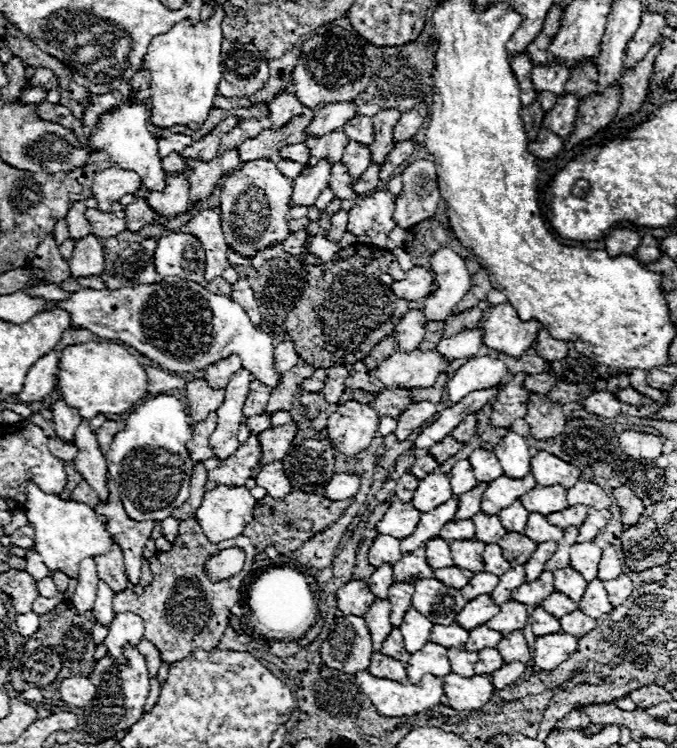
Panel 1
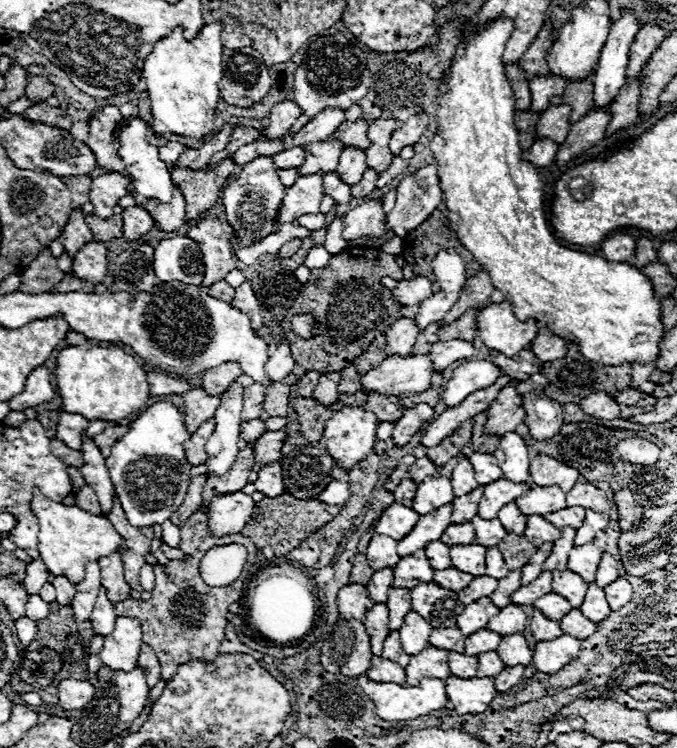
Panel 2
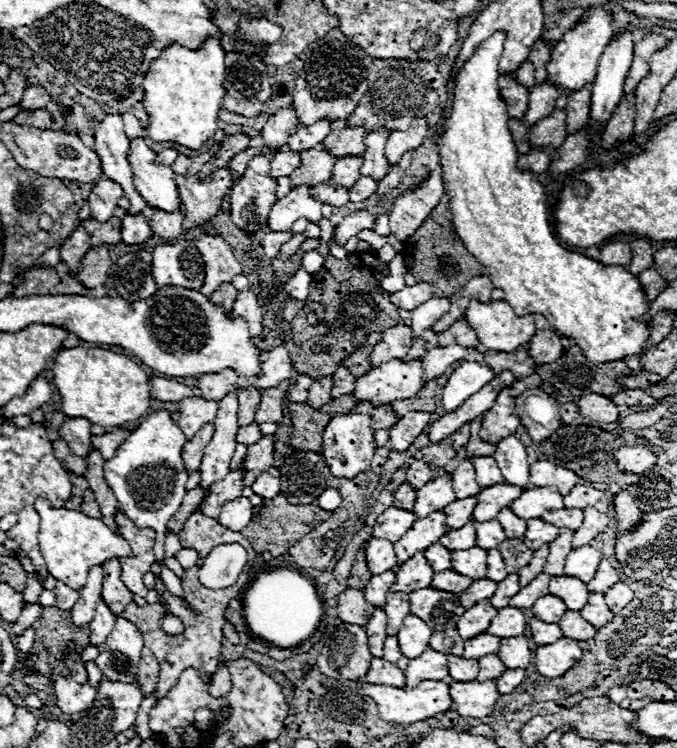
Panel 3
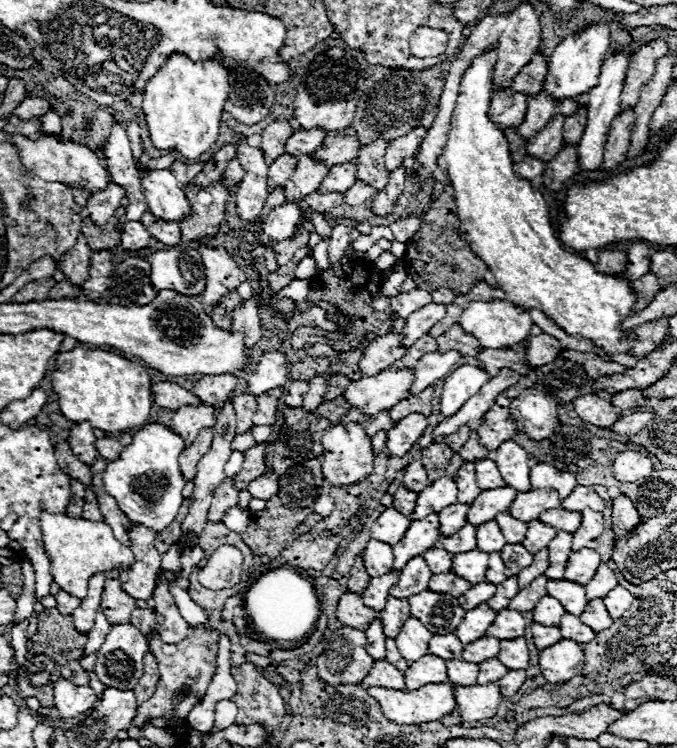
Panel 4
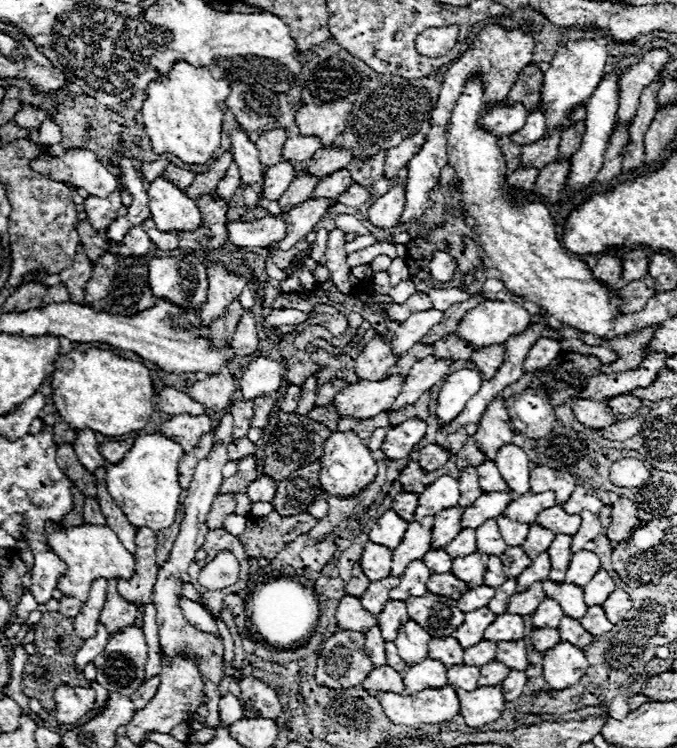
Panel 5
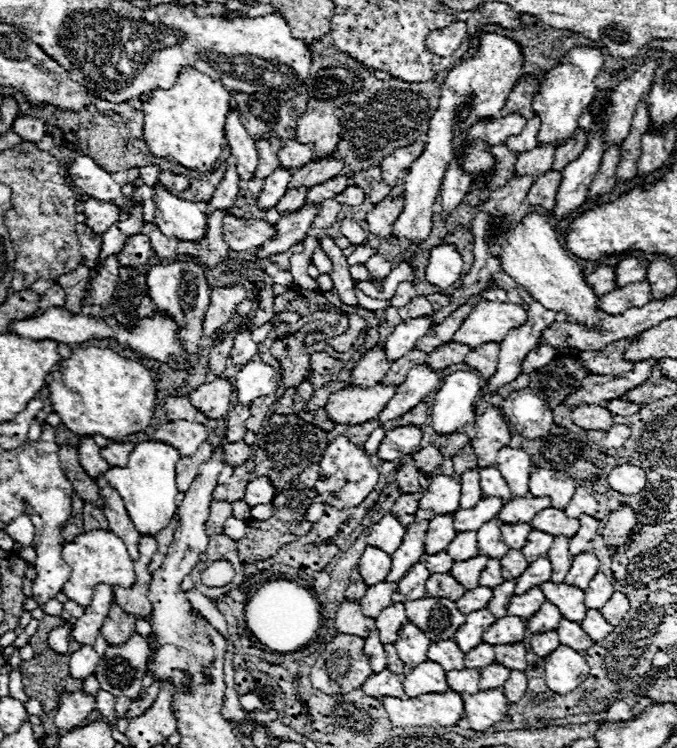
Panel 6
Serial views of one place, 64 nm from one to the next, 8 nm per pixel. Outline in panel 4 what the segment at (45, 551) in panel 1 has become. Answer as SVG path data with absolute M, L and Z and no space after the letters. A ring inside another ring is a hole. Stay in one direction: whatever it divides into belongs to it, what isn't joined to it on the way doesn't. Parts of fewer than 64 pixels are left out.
M46 510L40 516L40 530L42 530L42 542L44 552L50 558L50 572L54 576L54 582L64 588L66 592L72 592L74 596L84 598L88 590L88 580L96 572L106 572L108 568L126 568L132 564L134 554L132 550L118 542L104 522L94 522L86 518L70 518L68 514L48 514Z

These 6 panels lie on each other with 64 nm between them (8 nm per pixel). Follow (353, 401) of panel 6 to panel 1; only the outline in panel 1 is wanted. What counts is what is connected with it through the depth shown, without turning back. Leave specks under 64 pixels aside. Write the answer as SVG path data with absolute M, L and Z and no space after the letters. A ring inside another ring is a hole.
M398 350L376 370L372 370L370 376L372 380L384 384L384 388L430 388L434 386L438 374L448 368L448 364L450 362L444 360L436 350Z

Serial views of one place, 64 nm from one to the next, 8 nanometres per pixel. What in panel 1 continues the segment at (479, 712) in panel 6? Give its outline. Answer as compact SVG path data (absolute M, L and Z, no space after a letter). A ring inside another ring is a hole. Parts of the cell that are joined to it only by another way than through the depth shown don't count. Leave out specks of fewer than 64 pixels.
M450 672L448 676L442 678L442 682L448 706L460 712L482 708L494 692L490 674L476 674L472 678L464 678L460 674Z

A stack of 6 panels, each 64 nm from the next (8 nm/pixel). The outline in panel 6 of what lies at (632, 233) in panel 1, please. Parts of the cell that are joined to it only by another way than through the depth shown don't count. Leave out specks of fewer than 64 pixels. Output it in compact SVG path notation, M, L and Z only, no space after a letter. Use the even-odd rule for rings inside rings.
M600 264L590 276L588 276L588 284L592 284L594 292L606 294L612 292L616 288L616 266L608 266L608 264Z

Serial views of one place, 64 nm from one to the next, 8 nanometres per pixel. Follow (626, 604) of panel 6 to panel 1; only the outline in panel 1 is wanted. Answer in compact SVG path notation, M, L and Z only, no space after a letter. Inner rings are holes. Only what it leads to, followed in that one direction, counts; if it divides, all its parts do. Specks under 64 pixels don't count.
M620 574L618 578L604 582L604 588L608 592L610 604L616 608L616 606L620 606L632 594L634 584L632 584L632 580L626 574Z

